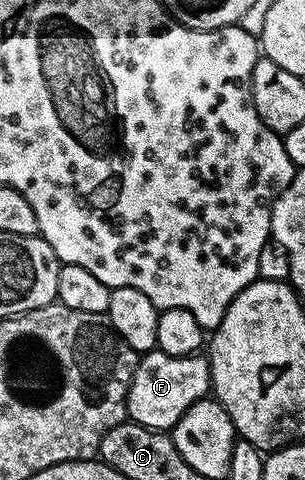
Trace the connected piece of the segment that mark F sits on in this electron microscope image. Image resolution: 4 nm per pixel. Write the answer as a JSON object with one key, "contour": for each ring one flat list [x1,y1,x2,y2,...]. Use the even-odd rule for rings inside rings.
{"contour":[[158,350,144,352,127,388,127,414,132,424,170,430,189,406,204,399,211,391,211,361,206,355,170,356]]}

